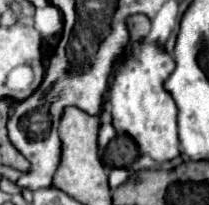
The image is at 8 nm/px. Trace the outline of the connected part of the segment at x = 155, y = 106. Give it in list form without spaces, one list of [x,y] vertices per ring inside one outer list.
[[[141,40],[129,50],[109,88],[115,130],[129,134],[137,142],[139,150],[149,154],[157,162],[165,162],[179,156],[177,106],[171,94],[163,88],[163,82],[173,70],[175,60],[169,52],[165,52],[163,46],[147,44]]]

